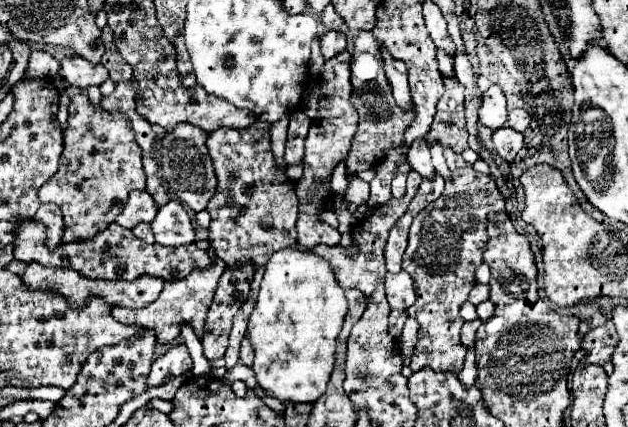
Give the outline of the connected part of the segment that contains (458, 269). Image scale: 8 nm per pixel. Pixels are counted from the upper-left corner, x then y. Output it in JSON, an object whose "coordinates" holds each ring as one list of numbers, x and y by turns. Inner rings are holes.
{"coordinates":[[447,148,445,158,451,162,453,180,445,184,441,198,415,216,409,232,409,246,403,256,403,270,413,278,417,292,417,302,407,312,421,324,417,352,409,364,413,372,419,372,425,366,435,372,459,372,463,368,467,348,459,340,463,326,459,308,467,302,467,296,475,286,475,270,483,262,489,240,487,216,505,210,505,198,491,176,477,174,461,154,449,152]]}

